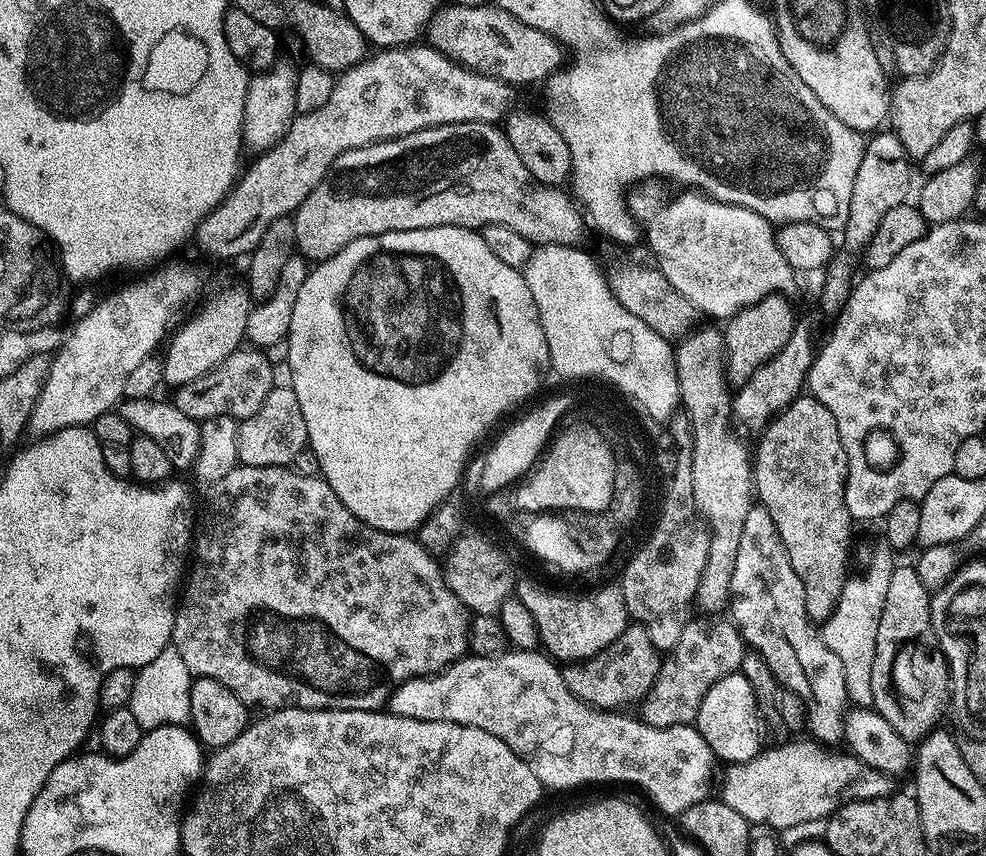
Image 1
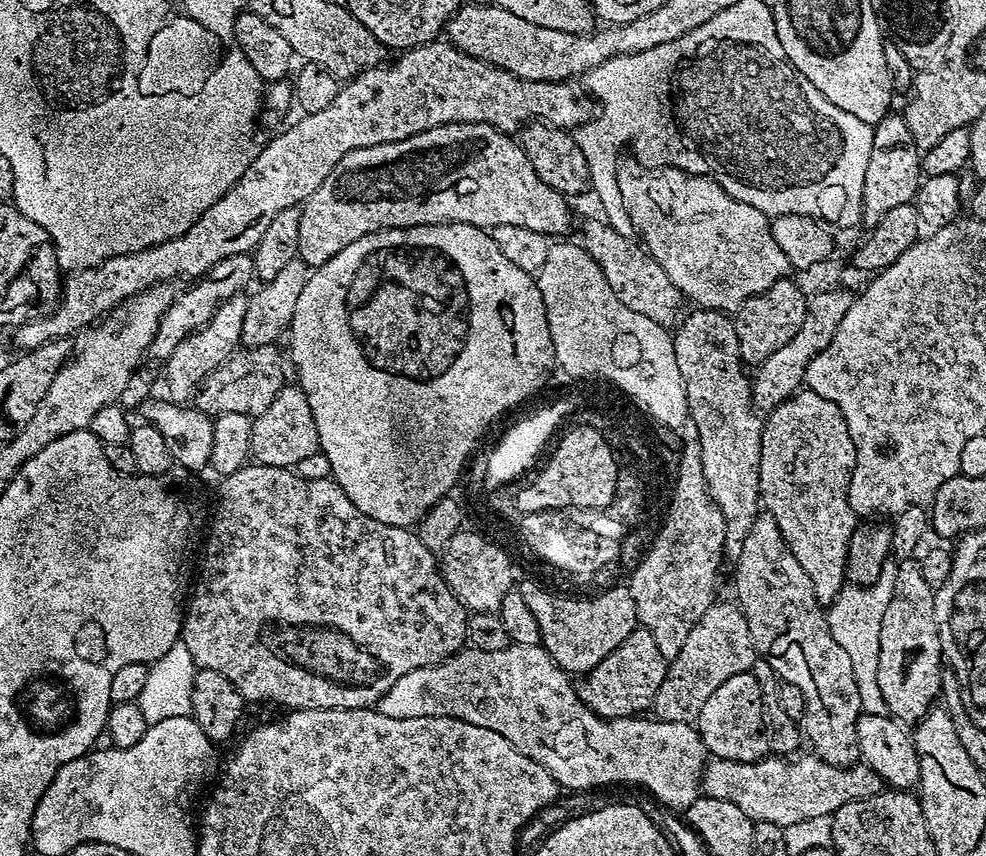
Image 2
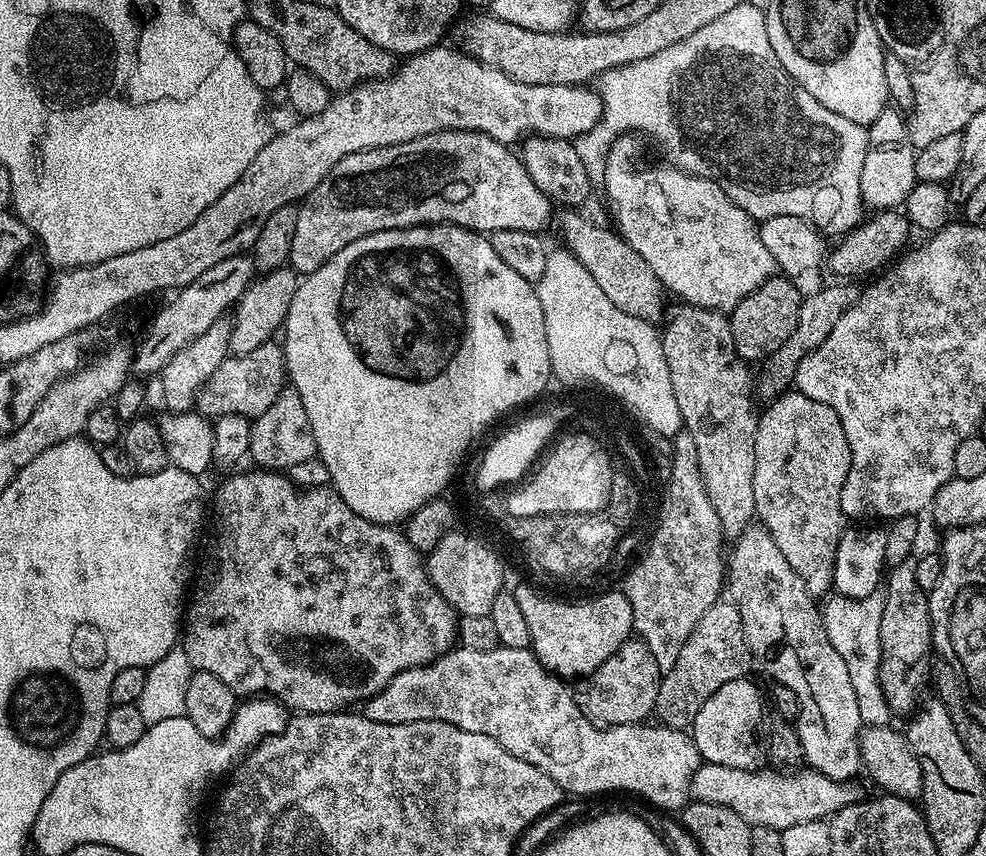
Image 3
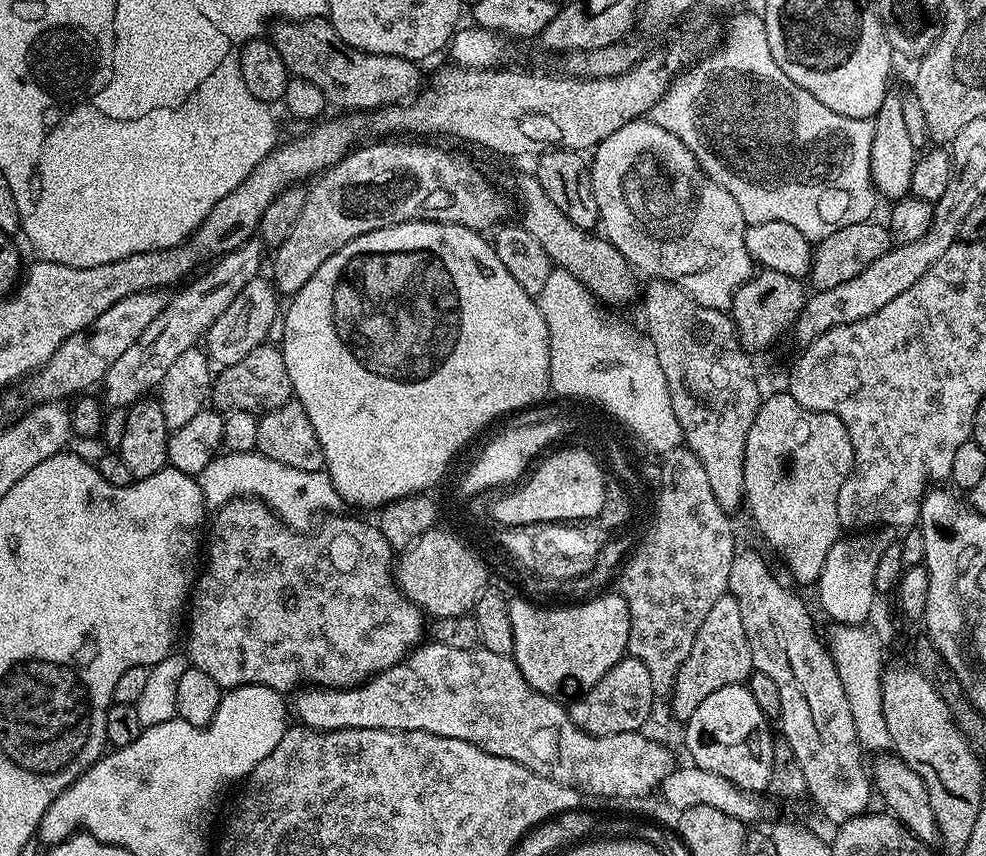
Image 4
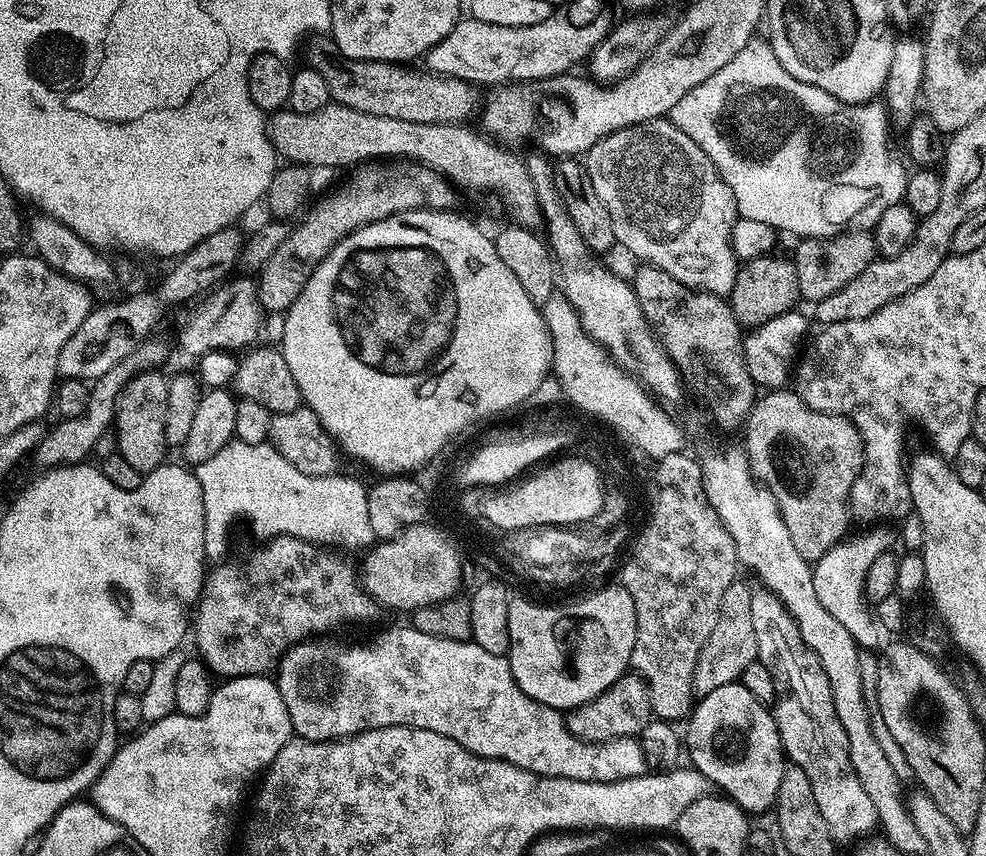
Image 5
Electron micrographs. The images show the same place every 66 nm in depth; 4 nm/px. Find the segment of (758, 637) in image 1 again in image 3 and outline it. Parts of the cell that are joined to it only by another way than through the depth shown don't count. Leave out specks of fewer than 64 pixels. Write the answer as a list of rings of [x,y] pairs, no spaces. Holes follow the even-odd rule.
[[[763,526],[749,527],[747,532],[735,537],[733,546],[730,548],[730,555],[726,560],[726,584],[732,588],[731,599],[734,601],[736,608],[740,612],[742,618],[742,626],[744,627],[744,637],[748,640],[748,648],[752,651],[753,657],[757,661],[764,663],[764,668],[773,677],[771,678],[777,684],[785,684],[790,686],[790,690],[794,690],[794,694],[800,703],[800,715],[794,721],[794,727],[798,738],[802,742],[802,750],[804,751],[804,759],[809,769],[826,774],[826,778],[831,780],[839,780],[841,782],[851,781],[853,778],[861,775],[862,765],[860,762],[860,733],[862,731],[862,723],[858,712],[858,699],[855,698],[854,685],[850,680],[850,671],[847,670],[845,662],[842,660],[841,654],[834,650],[834,646],[830,644],[830,639],[827,638],[826,626],[823,624],[823,615],[821,609],[816,604],[817,601],[808,592],[808,588],[804,584],[803,578],[790,566],[790,562],[786,562],[786,558],[782,554],[782,550],[778,550],[778,546],[774,542],[772,535],[768,533],[768,529]]]

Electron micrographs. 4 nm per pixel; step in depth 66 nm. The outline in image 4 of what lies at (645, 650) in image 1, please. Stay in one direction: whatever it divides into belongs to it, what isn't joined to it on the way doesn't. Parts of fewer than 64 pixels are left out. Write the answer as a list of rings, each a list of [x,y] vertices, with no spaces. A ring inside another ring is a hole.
[[[626,654],[610,670],[606,670],[603,678],[592,688],[587,689],[579,697],[576,705],[571,705],[573,722],[583,732],[591,736],[606,734],[626,734],[639,732],[644,723],[652,716],[652,703],[658,699],[658,693],[646,668],[646,662],[637,656]]]

